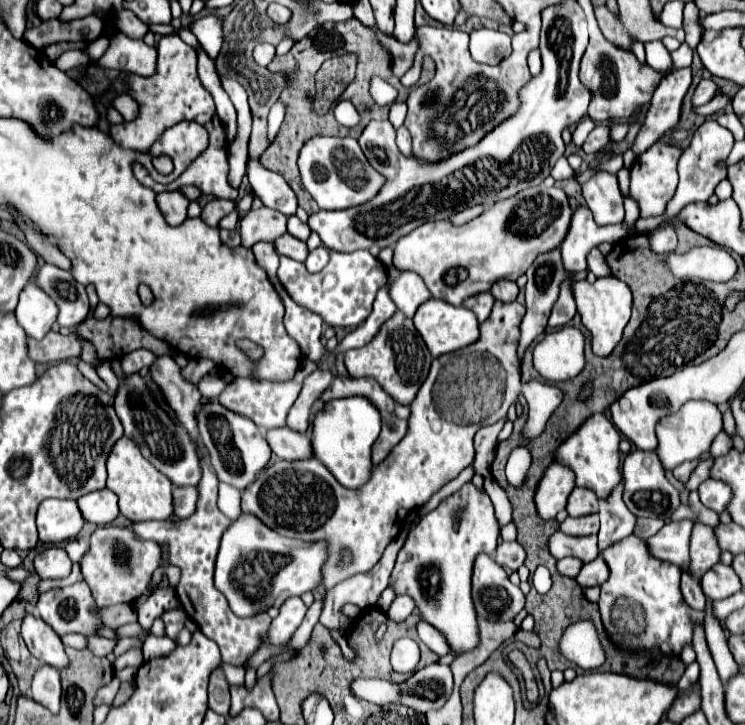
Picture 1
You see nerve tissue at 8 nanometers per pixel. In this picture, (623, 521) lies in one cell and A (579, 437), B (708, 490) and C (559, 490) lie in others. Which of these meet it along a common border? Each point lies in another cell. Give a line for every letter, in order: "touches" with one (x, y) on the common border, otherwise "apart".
A: touches (611, 493)
B: apart
C: apart

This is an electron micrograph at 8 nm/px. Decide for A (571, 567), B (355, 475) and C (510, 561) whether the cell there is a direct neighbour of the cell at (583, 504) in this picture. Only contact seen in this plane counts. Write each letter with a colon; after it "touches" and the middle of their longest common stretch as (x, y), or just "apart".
A: apart
B: apart
C: apart

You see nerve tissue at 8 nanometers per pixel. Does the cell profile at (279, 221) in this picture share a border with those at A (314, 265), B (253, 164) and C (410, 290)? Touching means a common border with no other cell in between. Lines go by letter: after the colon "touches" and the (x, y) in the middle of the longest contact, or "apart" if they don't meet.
A: apart
B: touches (275, 210)
C: apart

